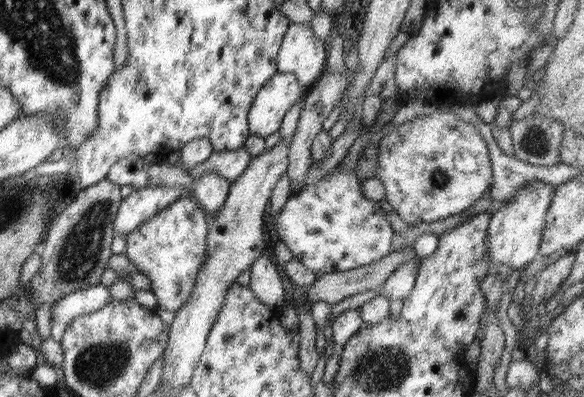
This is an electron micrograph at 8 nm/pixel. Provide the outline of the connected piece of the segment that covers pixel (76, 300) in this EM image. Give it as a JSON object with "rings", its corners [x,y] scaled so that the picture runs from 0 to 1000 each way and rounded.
{"rings":[[[176,715],[135,728],[116,746],[99,753],[89,768],[87,849],[103,861],[125,809],[173,778],[192,753],[188,725]]]}

